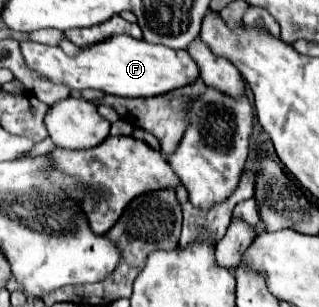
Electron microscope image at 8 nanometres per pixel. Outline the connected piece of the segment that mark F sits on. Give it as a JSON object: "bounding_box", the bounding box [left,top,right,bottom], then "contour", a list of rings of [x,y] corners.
{"bounding_box":[21,35,199,97],"contour":[[[113,35],[101,43],[81,47],[75,57],[65,55],[61,47],[33,41],[23,41],[21,53],[25,65],[31,71],[39,73],[55,85],[65,85],[71,89],[71,93],[79,93],[83,89],[99,89],[107,95],[117,97],[155,97],[179,89],[199,77],[199,69],[187,51],[175,51],[165,45],[151,45],[127,35]]]}

